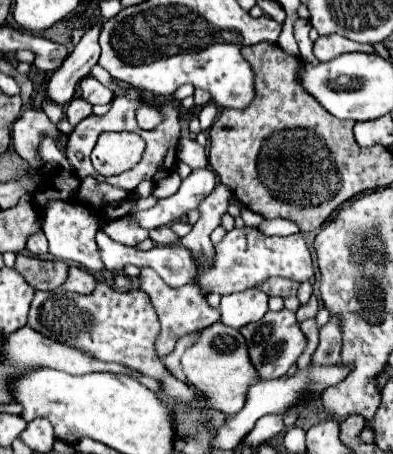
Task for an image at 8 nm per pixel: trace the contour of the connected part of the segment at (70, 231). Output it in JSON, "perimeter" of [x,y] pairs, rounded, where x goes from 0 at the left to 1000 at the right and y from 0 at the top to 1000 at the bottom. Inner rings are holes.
{"perimeter":[[[137,445],[122,454],[122,467],[107,471],[107,507],[127,533],[127,559],[142,573],[183,573],[198,577],[209,586],[219,586],[234,599],[265,599],[265,577],[249,559],[249,542],[244,542],[244,511],[254,507],[249,498],[249,476],[239,476],[239,467],[209,449],[183,449],[183,445]]]}

